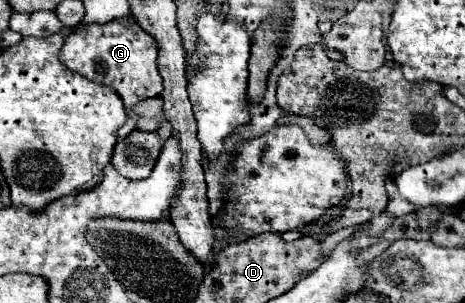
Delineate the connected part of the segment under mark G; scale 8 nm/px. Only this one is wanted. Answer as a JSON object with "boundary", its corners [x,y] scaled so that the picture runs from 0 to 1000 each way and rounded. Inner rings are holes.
{"boundary":[[[271,56],[271,69],[237,69],[228,83],[172,83],[142,122],[125,188],[168,248],[211,281],[228,281],[254,307],[275,380],[275,399],[254,432],[258,459],[288,426],[297,393],[280,353],[305,327],[340,320],[353,294],[340,241],[340,149],[331,149],[331,122],[323,122],[323,109],[314,109],[284,56]]]}

